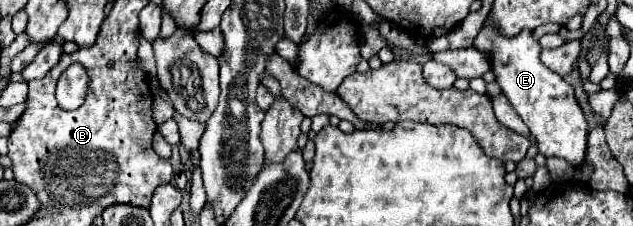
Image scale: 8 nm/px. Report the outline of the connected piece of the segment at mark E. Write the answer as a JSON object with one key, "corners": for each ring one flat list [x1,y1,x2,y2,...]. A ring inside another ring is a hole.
{"corners":[[491,24,481,28,477,38,473,40,473,46,483,54,491,54,491,72,495,74,501,92,507,96,515,112,529,126,533,138,539,144,539,152,545,158,561,156,569,164,579,166,585,158,587,148,587,120,575,100,573,88,539,60,541,46,533,38,533,32,525,30,509,38,501,36,501,32,497,32,497,28,493,28]]}

